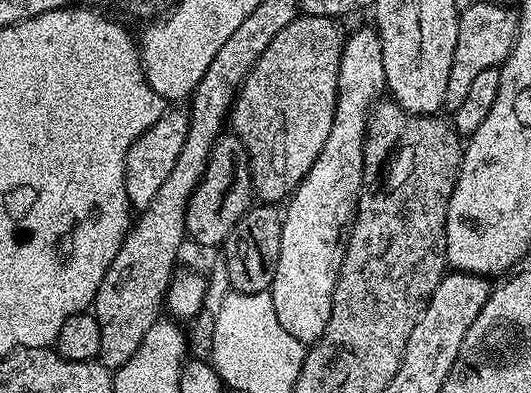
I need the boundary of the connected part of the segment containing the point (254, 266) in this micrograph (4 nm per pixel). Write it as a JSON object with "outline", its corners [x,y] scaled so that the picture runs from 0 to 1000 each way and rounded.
{"outline":[[[482,519],[431,590],[429,608],[418,621],[418,654],[431,692],[431,723],[443,746],[493,748],[510,730],[516,682],[524,682],[524,641],[531,631],[533,567],[529,537],[518,522]]]}

